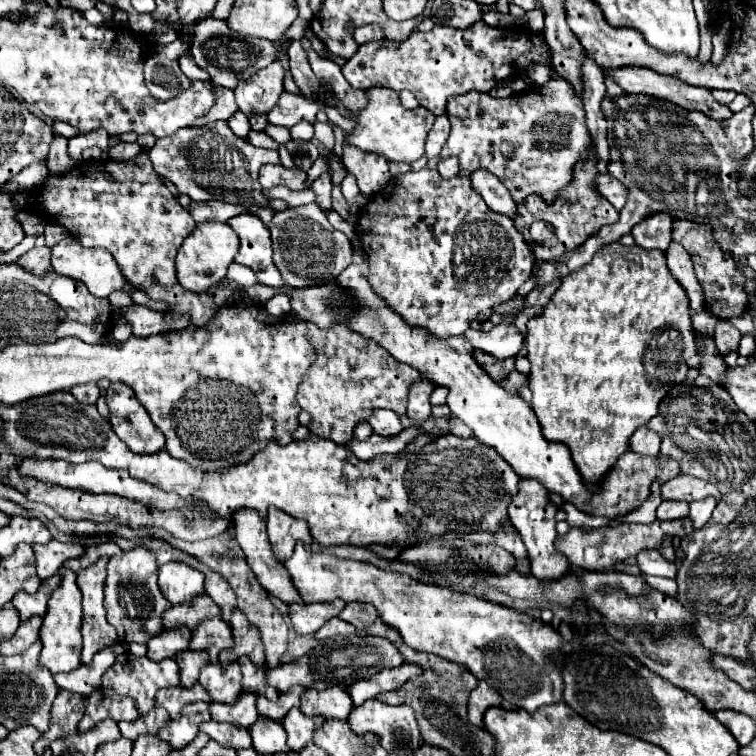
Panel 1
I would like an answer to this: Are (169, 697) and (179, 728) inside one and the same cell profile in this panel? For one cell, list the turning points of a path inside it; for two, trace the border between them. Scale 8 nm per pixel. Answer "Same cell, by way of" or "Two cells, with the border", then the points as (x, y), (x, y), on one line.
Two cells, with the border (170, 719), (178, 718), (178, 715), (181, 713), (181, 710), (185, 706), (188, 706), (193, 702), (203, 701), (209, 704)

